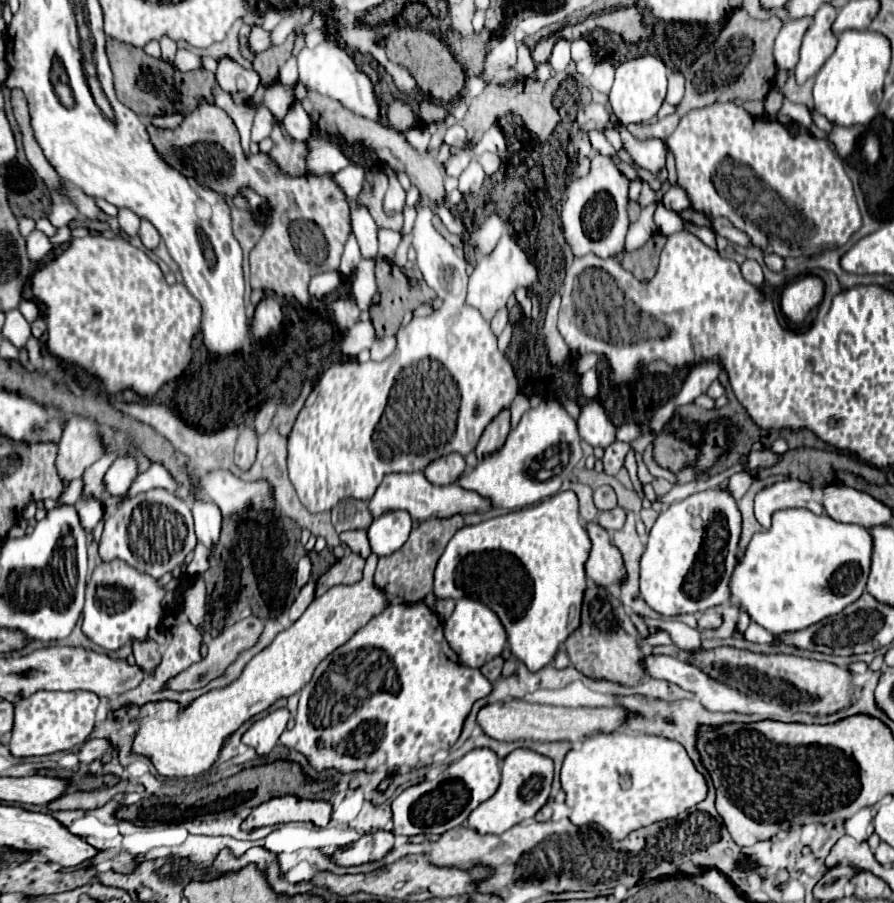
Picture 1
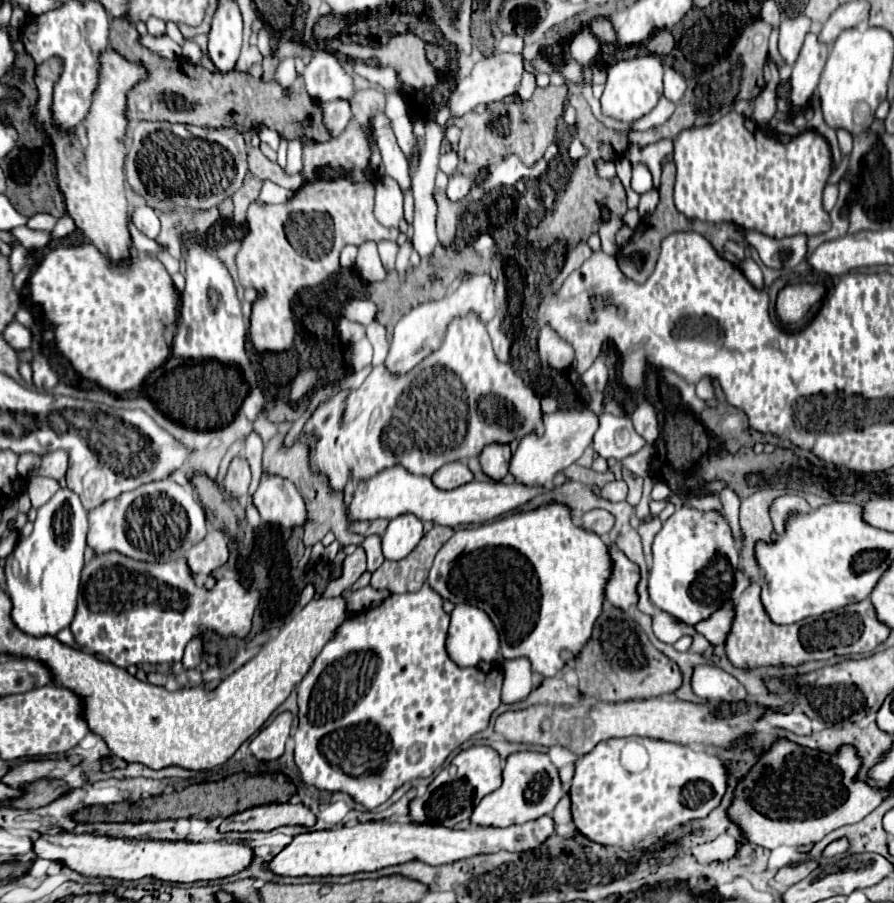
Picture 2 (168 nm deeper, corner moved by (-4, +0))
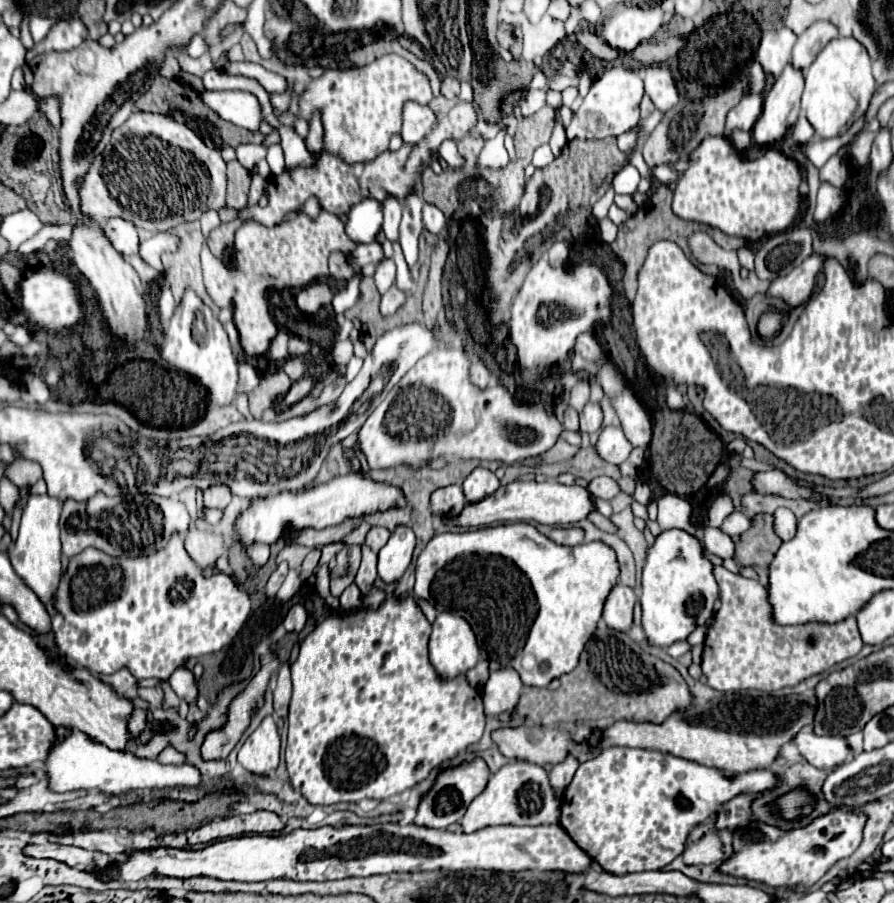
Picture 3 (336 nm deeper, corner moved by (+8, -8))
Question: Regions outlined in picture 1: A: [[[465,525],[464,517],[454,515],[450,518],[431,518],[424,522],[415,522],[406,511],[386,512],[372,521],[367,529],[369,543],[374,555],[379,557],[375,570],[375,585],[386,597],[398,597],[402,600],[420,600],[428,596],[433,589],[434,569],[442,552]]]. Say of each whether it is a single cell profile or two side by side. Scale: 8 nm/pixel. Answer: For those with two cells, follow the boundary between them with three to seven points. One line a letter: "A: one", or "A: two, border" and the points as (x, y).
A: two, border (414, 524), (409, 536), (400, 547), (392, 553), (379, 558)

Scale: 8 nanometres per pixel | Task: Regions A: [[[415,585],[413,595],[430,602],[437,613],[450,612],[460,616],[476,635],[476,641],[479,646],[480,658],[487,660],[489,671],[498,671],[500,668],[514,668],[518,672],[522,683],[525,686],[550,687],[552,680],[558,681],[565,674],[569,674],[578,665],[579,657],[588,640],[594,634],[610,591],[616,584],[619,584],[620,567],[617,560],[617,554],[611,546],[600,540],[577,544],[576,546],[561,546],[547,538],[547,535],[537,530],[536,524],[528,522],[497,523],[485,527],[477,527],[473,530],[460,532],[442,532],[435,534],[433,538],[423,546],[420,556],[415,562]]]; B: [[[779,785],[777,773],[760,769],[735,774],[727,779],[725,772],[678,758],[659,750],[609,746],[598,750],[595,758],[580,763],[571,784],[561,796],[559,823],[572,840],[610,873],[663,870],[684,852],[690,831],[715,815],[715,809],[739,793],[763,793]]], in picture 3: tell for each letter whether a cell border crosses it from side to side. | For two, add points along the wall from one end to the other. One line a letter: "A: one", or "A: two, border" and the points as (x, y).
A: one
B: one

